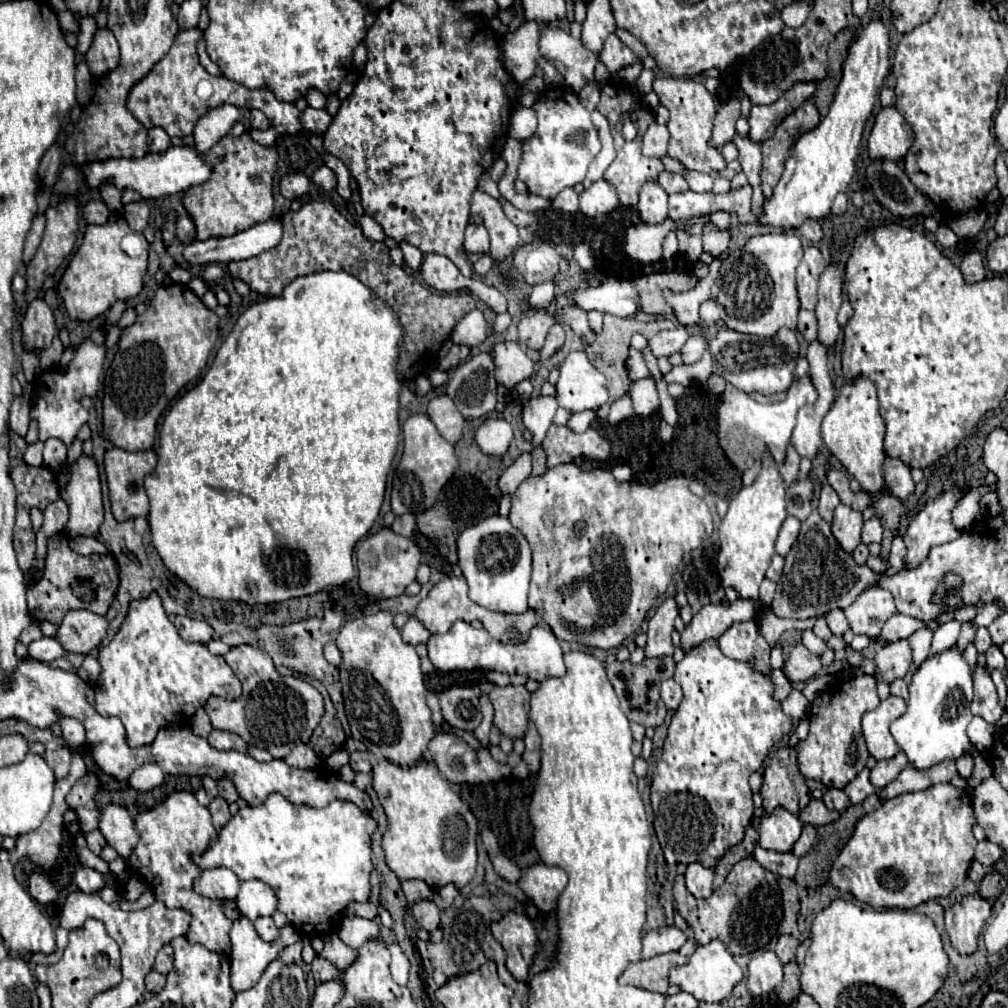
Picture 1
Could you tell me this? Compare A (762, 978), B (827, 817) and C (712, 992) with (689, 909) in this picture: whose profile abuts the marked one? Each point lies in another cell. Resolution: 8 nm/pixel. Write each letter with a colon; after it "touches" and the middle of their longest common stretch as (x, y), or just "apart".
A: touches (758, 952)
B: apart
C: touches (721, 942)

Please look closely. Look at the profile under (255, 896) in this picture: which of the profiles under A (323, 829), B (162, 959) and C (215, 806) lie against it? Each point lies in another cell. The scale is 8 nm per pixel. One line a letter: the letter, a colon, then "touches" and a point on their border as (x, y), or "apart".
A: touches (269, 886)
B: apart
C: apart

